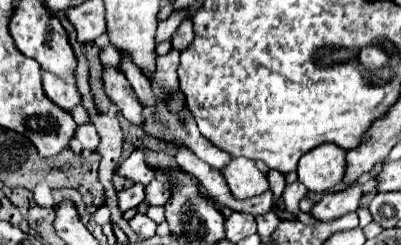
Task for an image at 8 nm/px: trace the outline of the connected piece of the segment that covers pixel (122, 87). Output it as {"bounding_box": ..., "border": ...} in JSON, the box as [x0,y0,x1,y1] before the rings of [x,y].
{"bounding_box":[104,68,144,126],"border":[[[106,68],[104,70],[104,86],[106,86],[108,98],[118,106],[120,114],[126,120],[130,120],[132,124],[144,126],[142,106],[138,102],[136,92],[130,86],[130,82],[126,80],[126,76],[122,72],[116,72],[114,68]]]}

